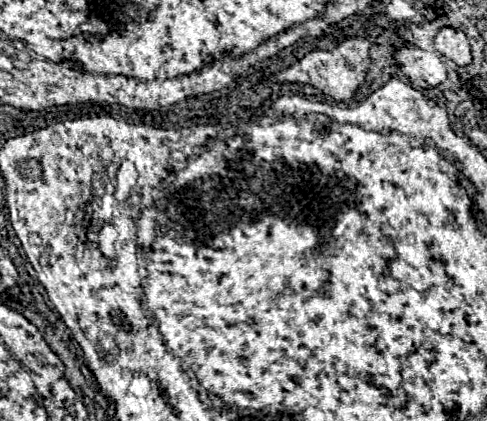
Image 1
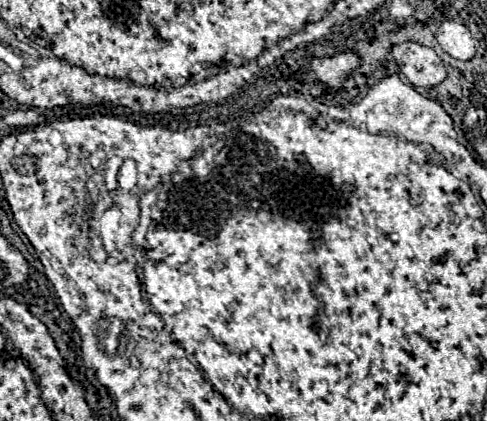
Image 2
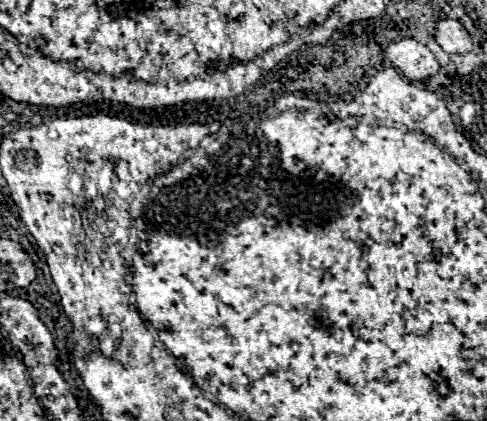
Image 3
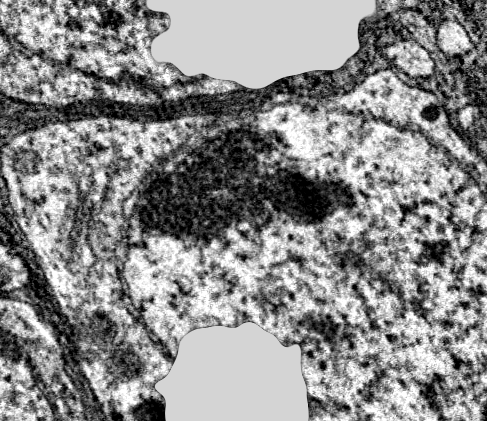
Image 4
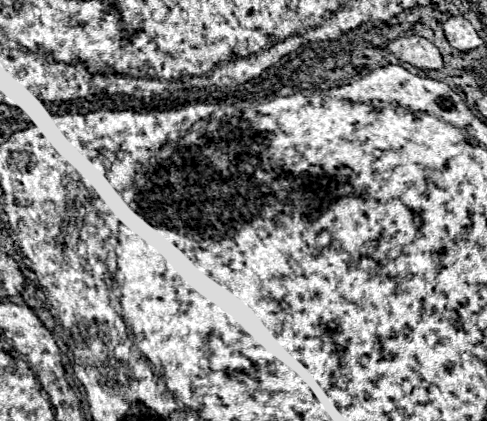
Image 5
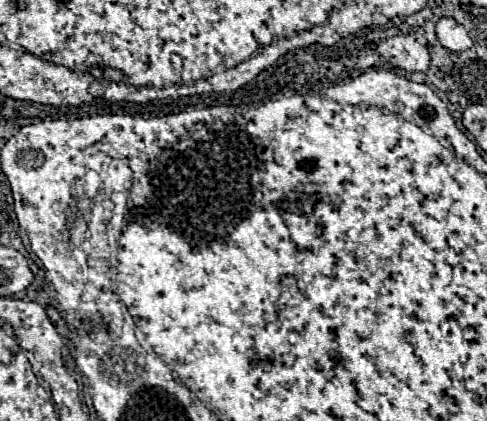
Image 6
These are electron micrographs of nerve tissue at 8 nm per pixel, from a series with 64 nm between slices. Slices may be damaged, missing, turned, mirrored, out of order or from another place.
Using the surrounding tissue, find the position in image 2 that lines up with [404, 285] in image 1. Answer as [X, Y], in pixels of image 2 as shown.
[401, 283]

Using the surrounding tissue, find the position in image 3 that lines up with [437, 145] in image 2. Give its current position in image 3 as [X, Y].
[435, 137]

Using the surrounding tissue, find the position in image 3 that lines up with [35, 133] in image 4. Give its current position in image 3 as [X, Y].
[33, 130]

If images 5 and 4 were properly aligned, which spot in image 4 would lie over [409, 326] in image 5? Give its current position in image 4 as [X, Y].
[406, 328]

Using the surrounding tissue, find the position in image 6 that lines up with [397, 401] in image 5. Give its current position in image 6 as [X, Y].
[396, 403]

